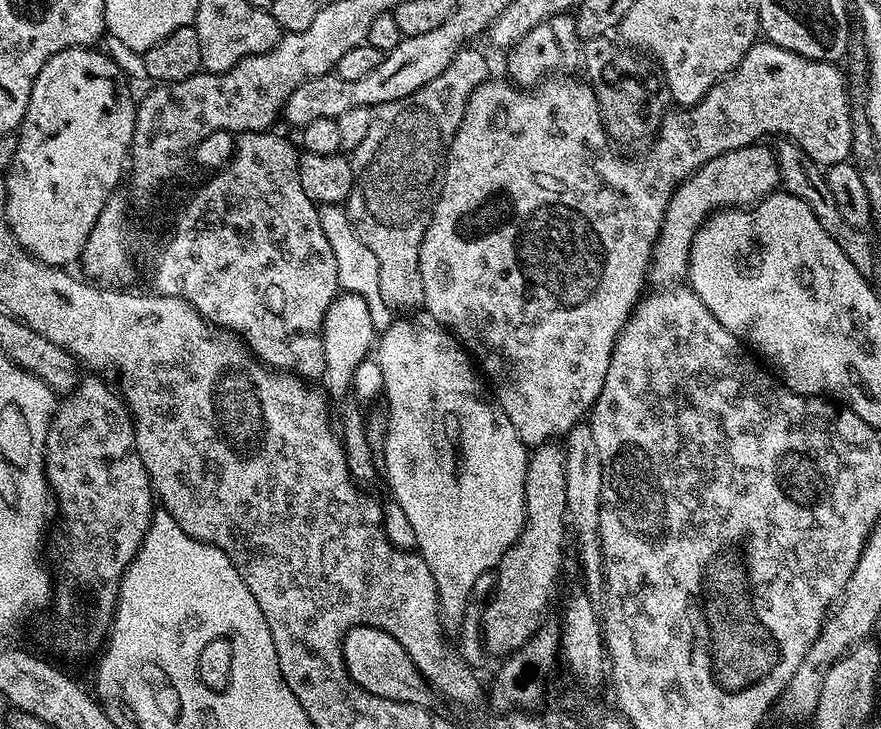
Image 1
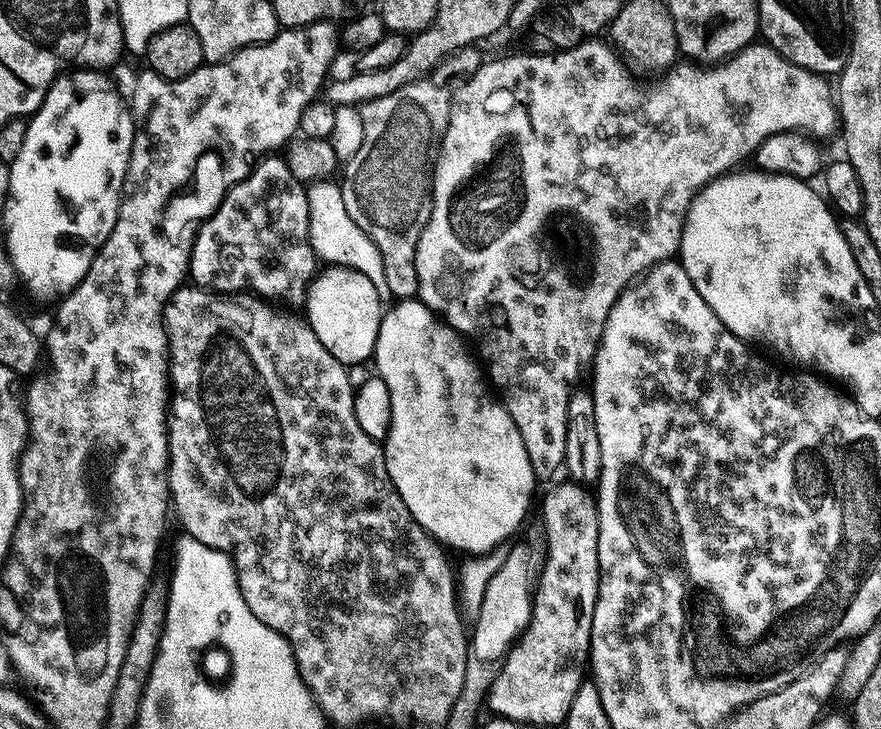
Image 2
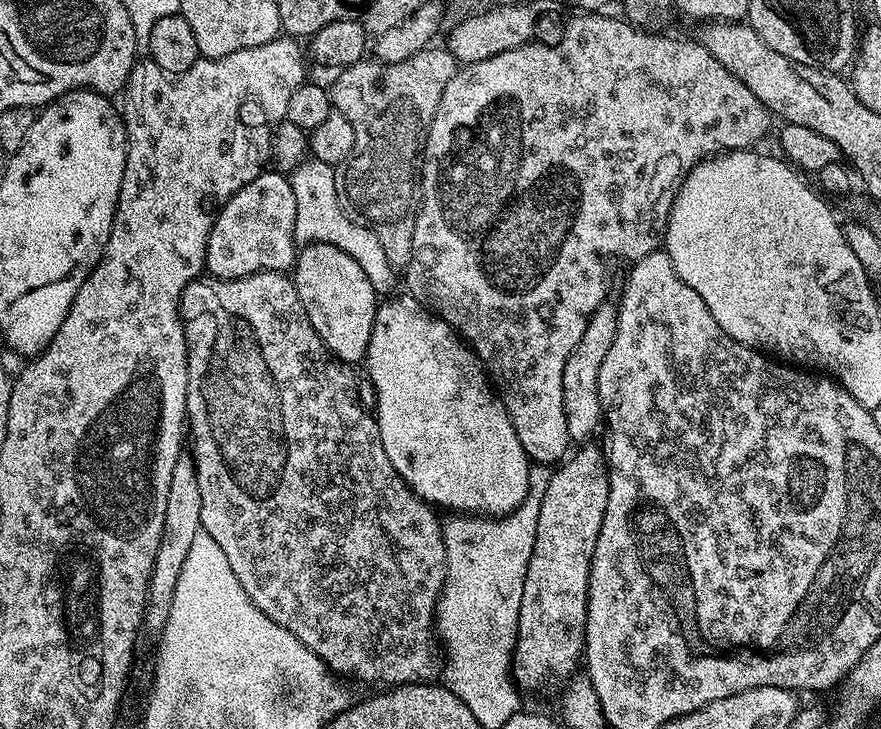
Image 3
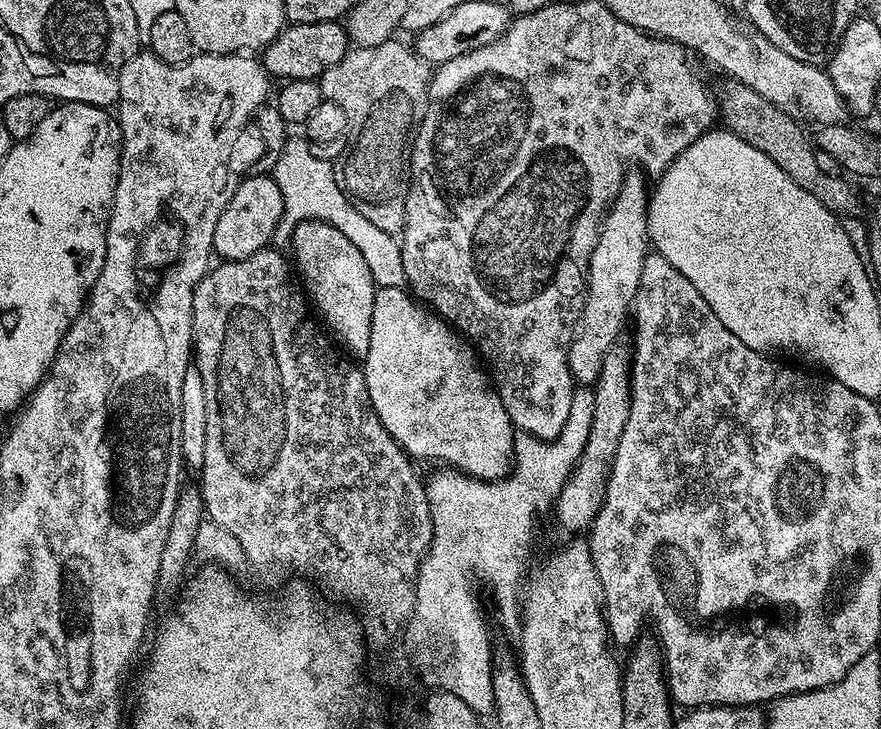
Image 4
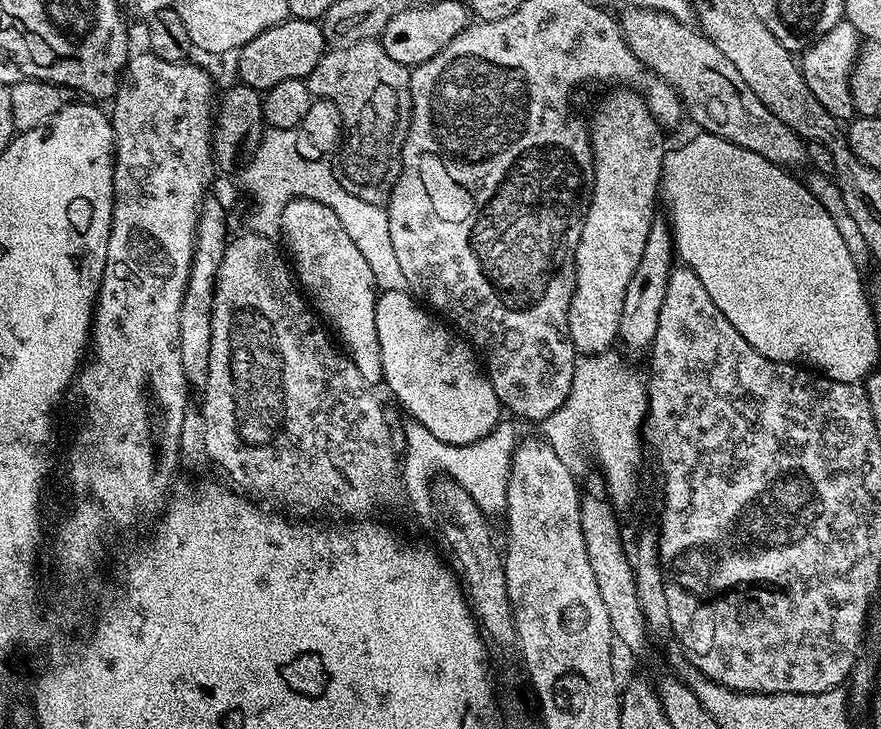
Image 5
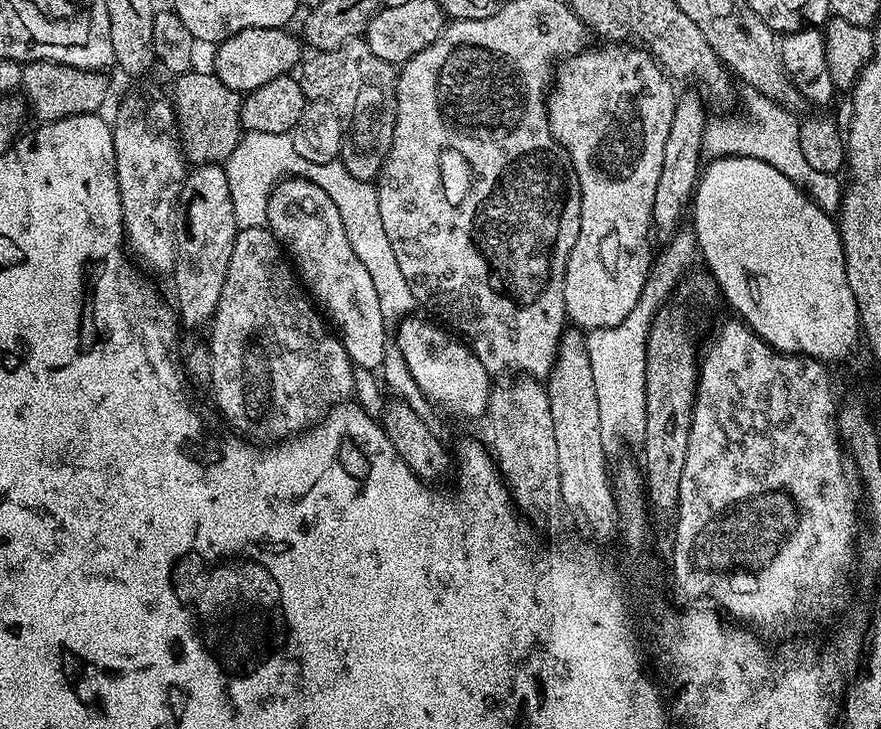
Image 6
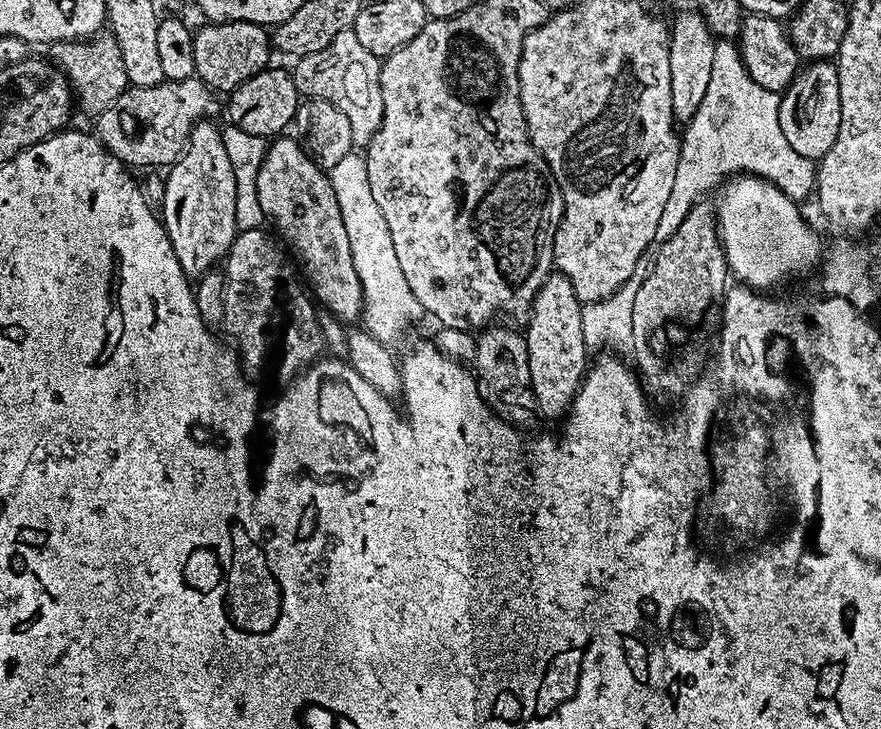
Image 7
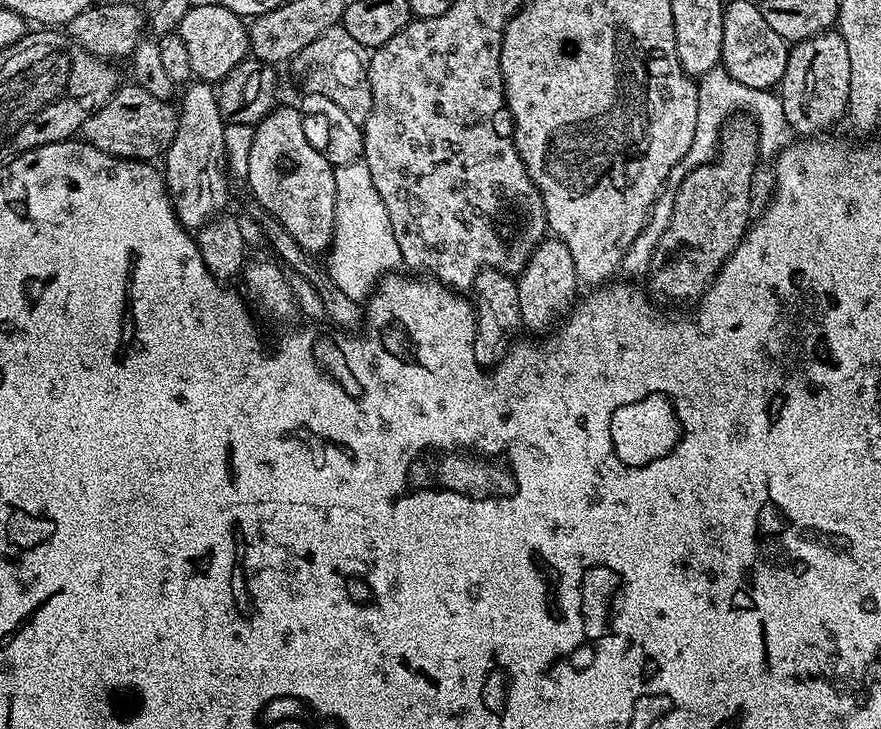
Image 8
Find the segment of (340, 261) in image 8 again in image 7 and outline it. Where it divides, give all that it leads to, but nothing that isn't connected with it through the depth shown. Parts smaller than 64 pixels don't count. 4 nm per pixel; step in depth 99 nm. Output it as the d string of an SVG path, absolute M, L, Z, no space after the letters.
M348 152L338 166L330 169L330 179L334 186L334 198L338 198L338 206L342 210L342 226L346 226L346 234L350 237L354 270L361 283L361 296L364 299L362 328L373 335L381 346L388 346L403 334L411 320L421 316L422 309L398 266L386 218L370 190L370 174L366 174L364 156L358 152Z

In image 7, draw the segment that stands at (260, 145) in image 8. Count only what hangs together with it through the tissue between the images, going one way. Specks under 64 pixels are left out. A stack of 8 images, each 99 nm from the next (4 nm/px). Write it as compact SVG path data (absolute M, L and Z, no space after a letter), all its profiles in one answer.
M281 135L265 147L256 179L258 202L270 224L272 220L273 226L280 231L279 239L290 252L292 247L291 255L294 260L296 255L295 263L303 279L304 276L308 279L311 295L338 319L359 321L364 299L350 254L350 237L346 234L346 226L342 226L342 210L338 198L334 198L334 186L329 173L312 161L299 139L289 136Z

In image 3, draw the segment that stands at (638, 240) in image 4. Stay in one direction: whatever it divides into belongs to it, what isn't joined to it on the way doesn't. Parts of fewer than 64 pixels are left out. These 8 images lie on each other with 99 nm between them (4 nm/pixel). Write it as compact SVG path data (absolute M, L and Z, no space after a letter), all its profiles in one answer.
M605 302L594 310L582 338L578 338L578 346L570 350L570 358L566 358L566 370L562 370L562 402L566 410L566 430L569 441L580 446L593 439L596 427L602 424L602 409L598 394L598 370L610 350L610 342L614 342L614 334L618 330L617 305Z

